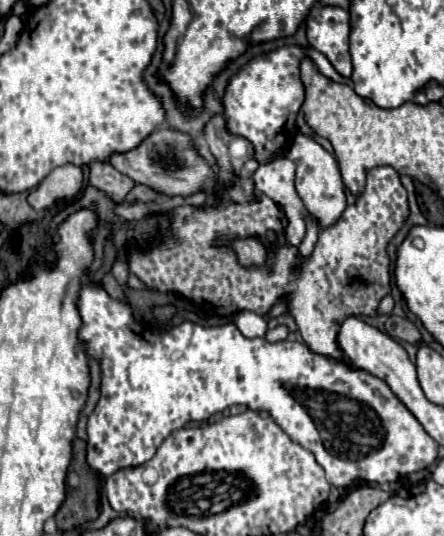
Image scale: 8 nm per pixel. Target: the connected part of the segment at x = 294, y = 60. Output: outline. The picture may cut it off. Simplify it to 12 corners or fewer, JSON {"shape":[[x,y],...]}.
{"shape":[[314,48],[254,58],[226,88],[232,134],[266,164],[294,138],[300,60],[338,74]]}

